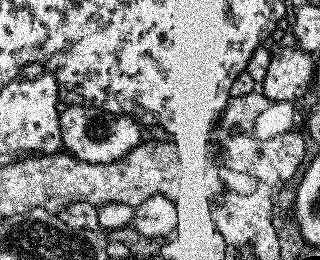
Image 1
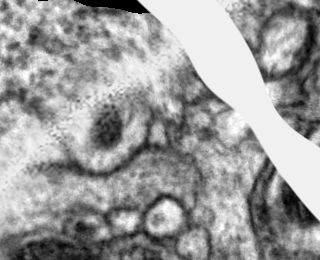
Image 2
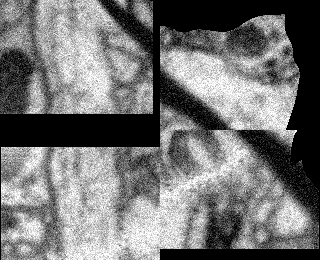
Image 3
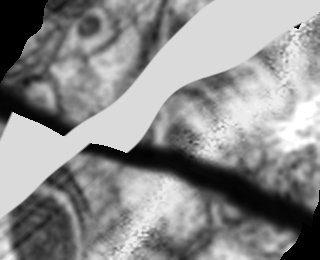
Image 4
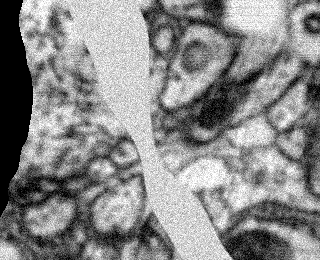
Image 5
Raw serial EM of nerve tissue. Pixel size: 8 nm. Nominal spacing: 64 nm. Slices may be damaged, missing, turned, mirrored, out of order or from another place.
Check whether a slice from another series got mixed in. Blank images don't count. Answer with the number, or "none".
3

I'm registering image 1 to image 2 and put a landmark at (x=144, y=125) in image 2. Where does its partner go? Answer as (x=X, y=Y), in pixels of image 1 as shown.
(x=137, y=124)

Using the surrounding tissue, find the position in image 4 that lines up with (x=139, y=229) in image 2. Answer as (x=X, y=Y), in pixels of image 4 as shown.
(x=45, y=74)

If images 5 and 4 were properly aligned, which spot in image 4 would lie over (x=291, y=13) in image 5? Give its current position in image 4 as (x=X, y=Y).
(x=116, y=31)

